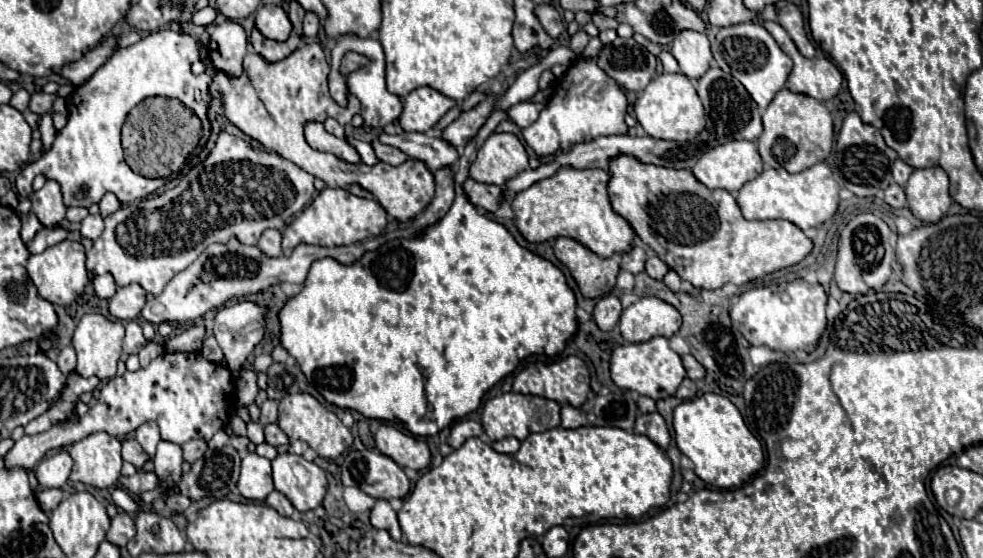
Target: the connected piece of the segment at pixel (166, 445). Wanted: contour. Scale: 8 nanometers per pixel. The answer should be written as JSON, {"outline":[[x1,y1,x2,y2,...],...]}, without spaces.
{"outline":[[161,440,157,446,153,464,155,464,153,472,159,476,161,482,169,482,169,480,177,482,181,478,181,464,183,464,181,446]]}

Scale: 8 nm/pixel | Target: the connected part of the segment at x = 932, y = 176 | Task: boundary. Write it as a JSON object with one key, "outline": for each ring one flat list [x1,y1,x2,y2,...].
{"outline":[[943,168,915,170,905,184,907,208,923,222,939,222,951,206,949,178]]}

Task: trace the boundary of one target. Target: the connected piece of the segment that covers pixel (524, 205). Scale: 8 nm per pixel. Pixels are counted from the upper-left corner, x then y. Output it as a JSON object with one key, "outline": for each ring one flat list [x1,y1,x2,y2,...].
{"outline":[[559,168,555,176,535,182,531,188,519,192,511,208,515,212,515,226,527,242,547,242,559,236,573,238,593,250,597,256,609,258,631,248,635,238,633,228,611,210,607,198,609,174,605,170,573,170]]}

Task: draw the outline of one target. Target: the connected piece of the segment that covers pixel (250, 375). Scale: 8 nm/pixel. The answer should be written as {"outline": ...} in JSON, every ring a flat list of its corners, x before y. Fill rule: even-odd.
{"outline":[[241,370,241,376,237,380,237,400,241,406,251,406,255,404,255,398,257,398,257,384,255,384,255,372,251,370]]}

